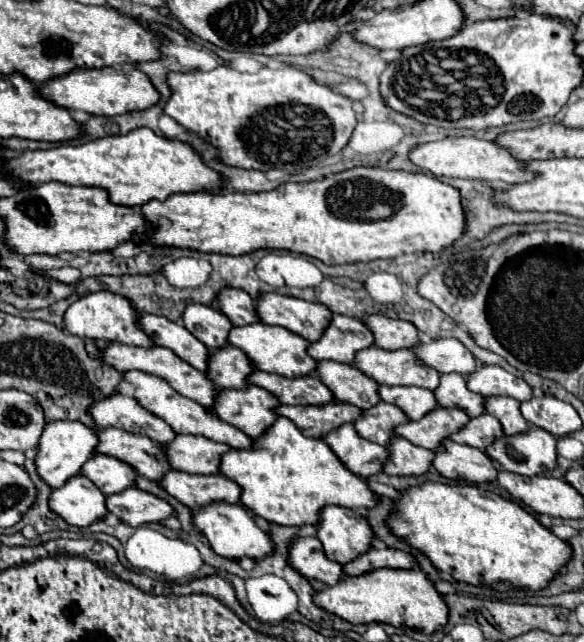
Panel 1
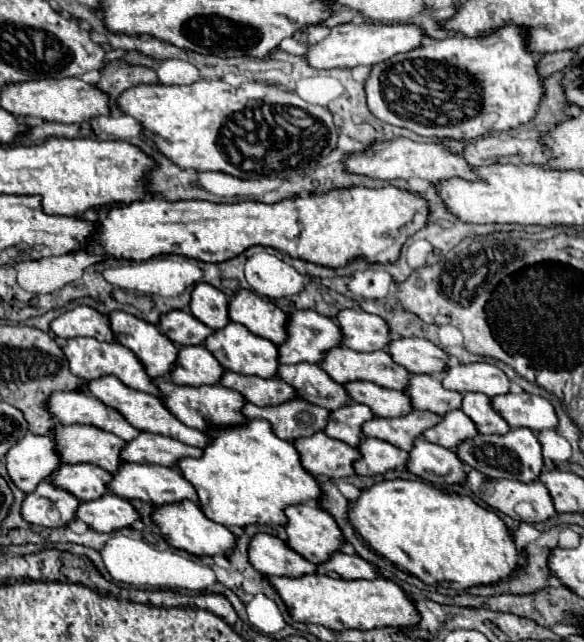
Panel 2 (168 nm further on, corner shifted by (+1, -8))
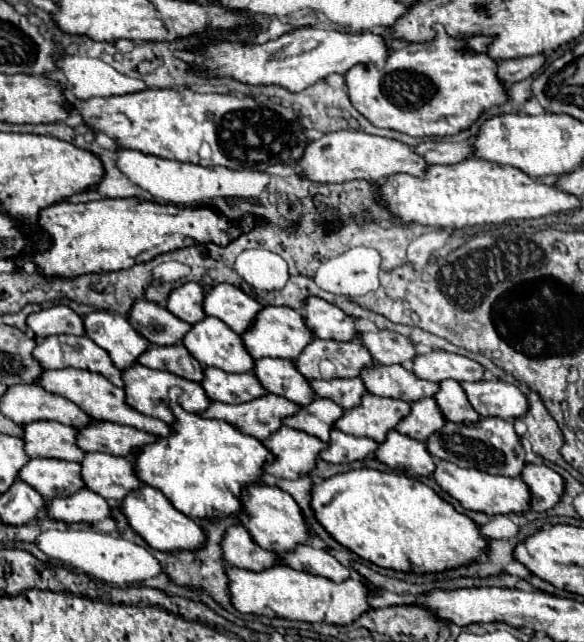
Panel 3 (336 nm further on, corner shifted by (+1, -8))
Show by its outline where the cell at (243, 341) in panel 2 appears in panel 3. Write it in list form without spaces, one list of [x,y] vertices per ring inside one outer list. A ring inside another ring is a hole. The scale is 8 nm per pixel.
[[[206,316],[192,326],[182,344],[202,366],[222,368],[226,372],[252,372],[254,368],[254,358],[222,320]]]

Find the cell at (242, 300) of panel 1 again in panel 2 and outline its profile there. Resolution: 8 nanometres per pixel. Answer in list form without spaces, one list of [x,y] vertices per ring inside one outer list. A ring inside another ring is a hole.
[[[200,282],[194,288],[190,310],[200,322],[204,322],[206,326],[210,326],[214,330],[220,330],[230,322],[226,294],[204,282]]]

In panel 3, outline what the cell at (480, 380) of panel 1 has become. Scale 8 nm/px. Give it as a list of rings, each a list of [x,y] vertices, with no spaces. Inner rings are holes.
[[[432,350],[430,354],[416,354],[412,360],[412,372],[430,382],[438,380],[482,380],[482,366],[466,356],[458,356],[446,350]]]

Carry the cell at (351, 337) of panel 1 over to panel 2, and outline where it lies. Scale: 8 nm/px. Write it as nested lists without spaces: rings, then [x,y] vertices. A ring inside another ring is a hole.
[[[298,310],[290,314],[288,340],[280,346],[278,360],[280,364],[320,364],[336,346],[342,346],[342,330],[334,320],[314,310]]]

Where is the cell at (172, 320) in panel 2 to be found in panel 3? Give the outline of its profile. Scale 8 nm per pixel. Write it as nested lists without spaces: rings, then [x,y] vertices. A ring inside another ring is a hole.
[[[134,300],[128,320],[154,346],[180,344],[182,336],[192,328],[188,322],[178,320],[172,312],[148,300]]]

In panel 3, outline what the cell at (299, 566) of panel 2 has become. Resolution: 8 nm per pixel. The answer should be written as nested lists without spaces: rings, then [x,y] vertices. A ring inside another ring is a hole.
[[[228,526],[222,536],[222,560],[236,568],[246,570],[262,570],[274,566],[274,554],[266,552],[264,548],[258,548],[242,526]]]

